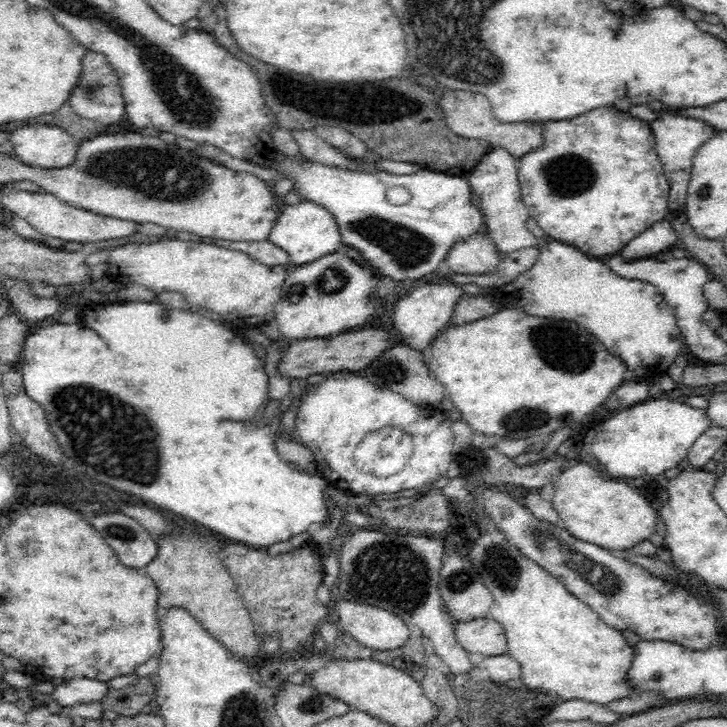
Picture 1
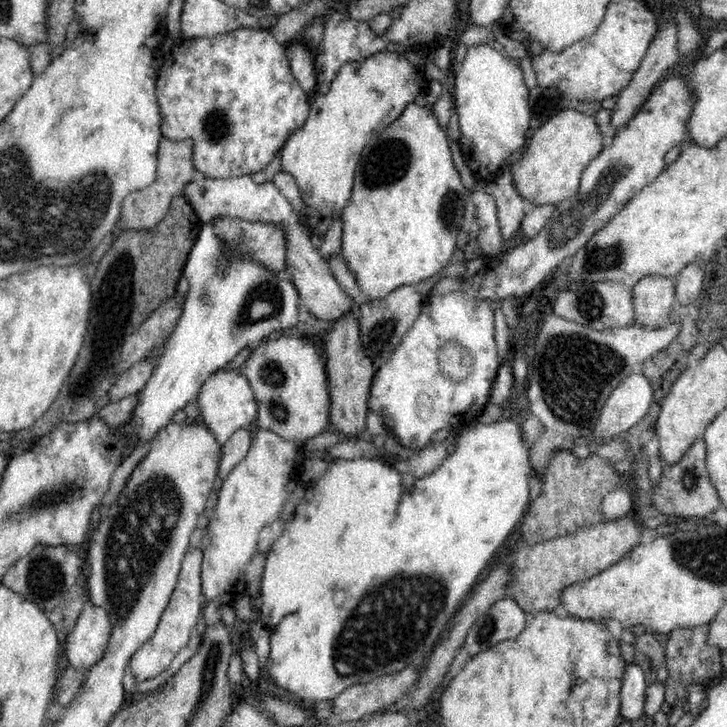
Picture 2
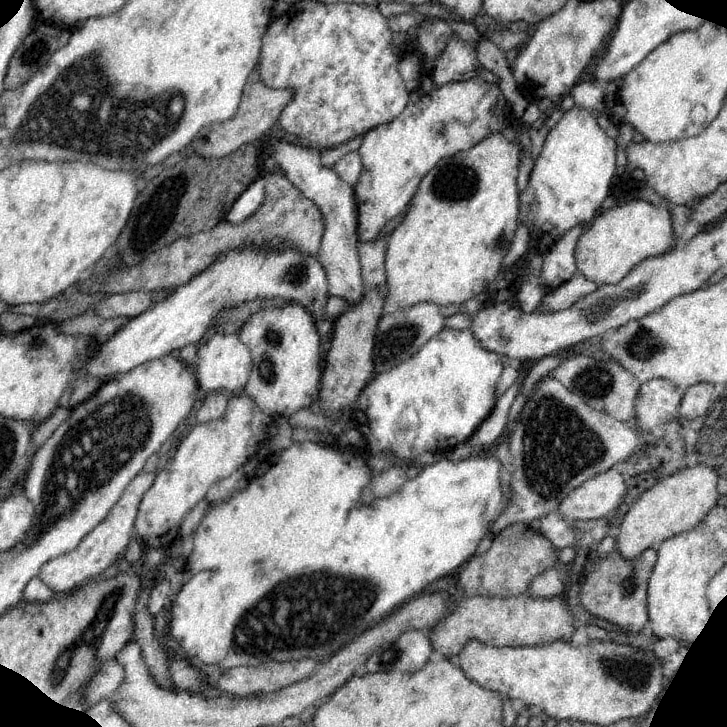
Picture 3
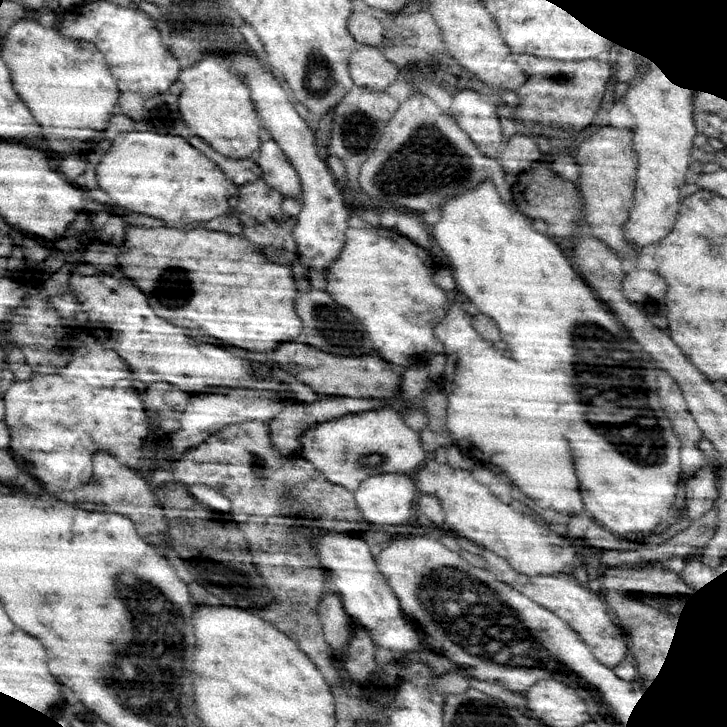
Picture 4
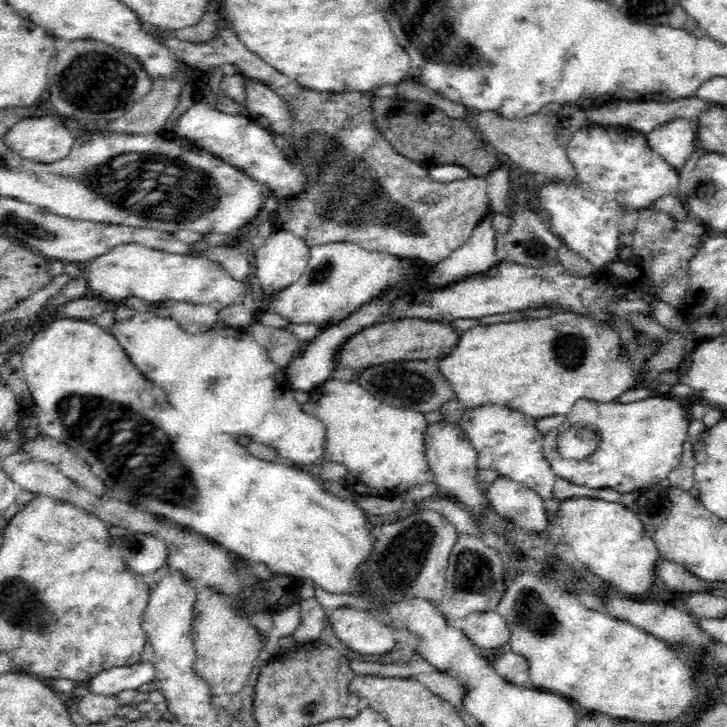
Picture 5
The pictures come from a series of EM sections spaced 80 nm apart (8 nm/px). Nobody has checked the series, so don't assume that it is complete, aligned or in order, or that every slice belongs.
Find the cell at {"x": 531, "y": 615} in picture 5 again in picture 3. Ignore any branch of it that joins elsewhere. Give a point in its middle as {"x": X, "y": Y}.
{"x": 713, "y": 335}

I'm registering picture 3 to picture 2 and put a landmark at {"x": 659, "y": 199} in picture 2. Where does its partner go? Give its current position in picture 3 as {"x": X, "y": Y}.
{"x": 698, "y": 312}

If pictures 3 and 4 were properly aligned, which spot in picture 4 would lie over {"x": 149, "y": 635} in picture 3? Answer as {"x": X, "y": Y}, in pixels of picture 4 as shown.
{"x": 654, "y": 551}

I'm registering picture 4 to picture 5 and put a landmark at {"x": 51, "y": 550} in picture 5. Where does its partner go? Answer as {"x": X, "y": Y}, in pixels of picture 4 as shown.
{"x": 726, "y": 330}

